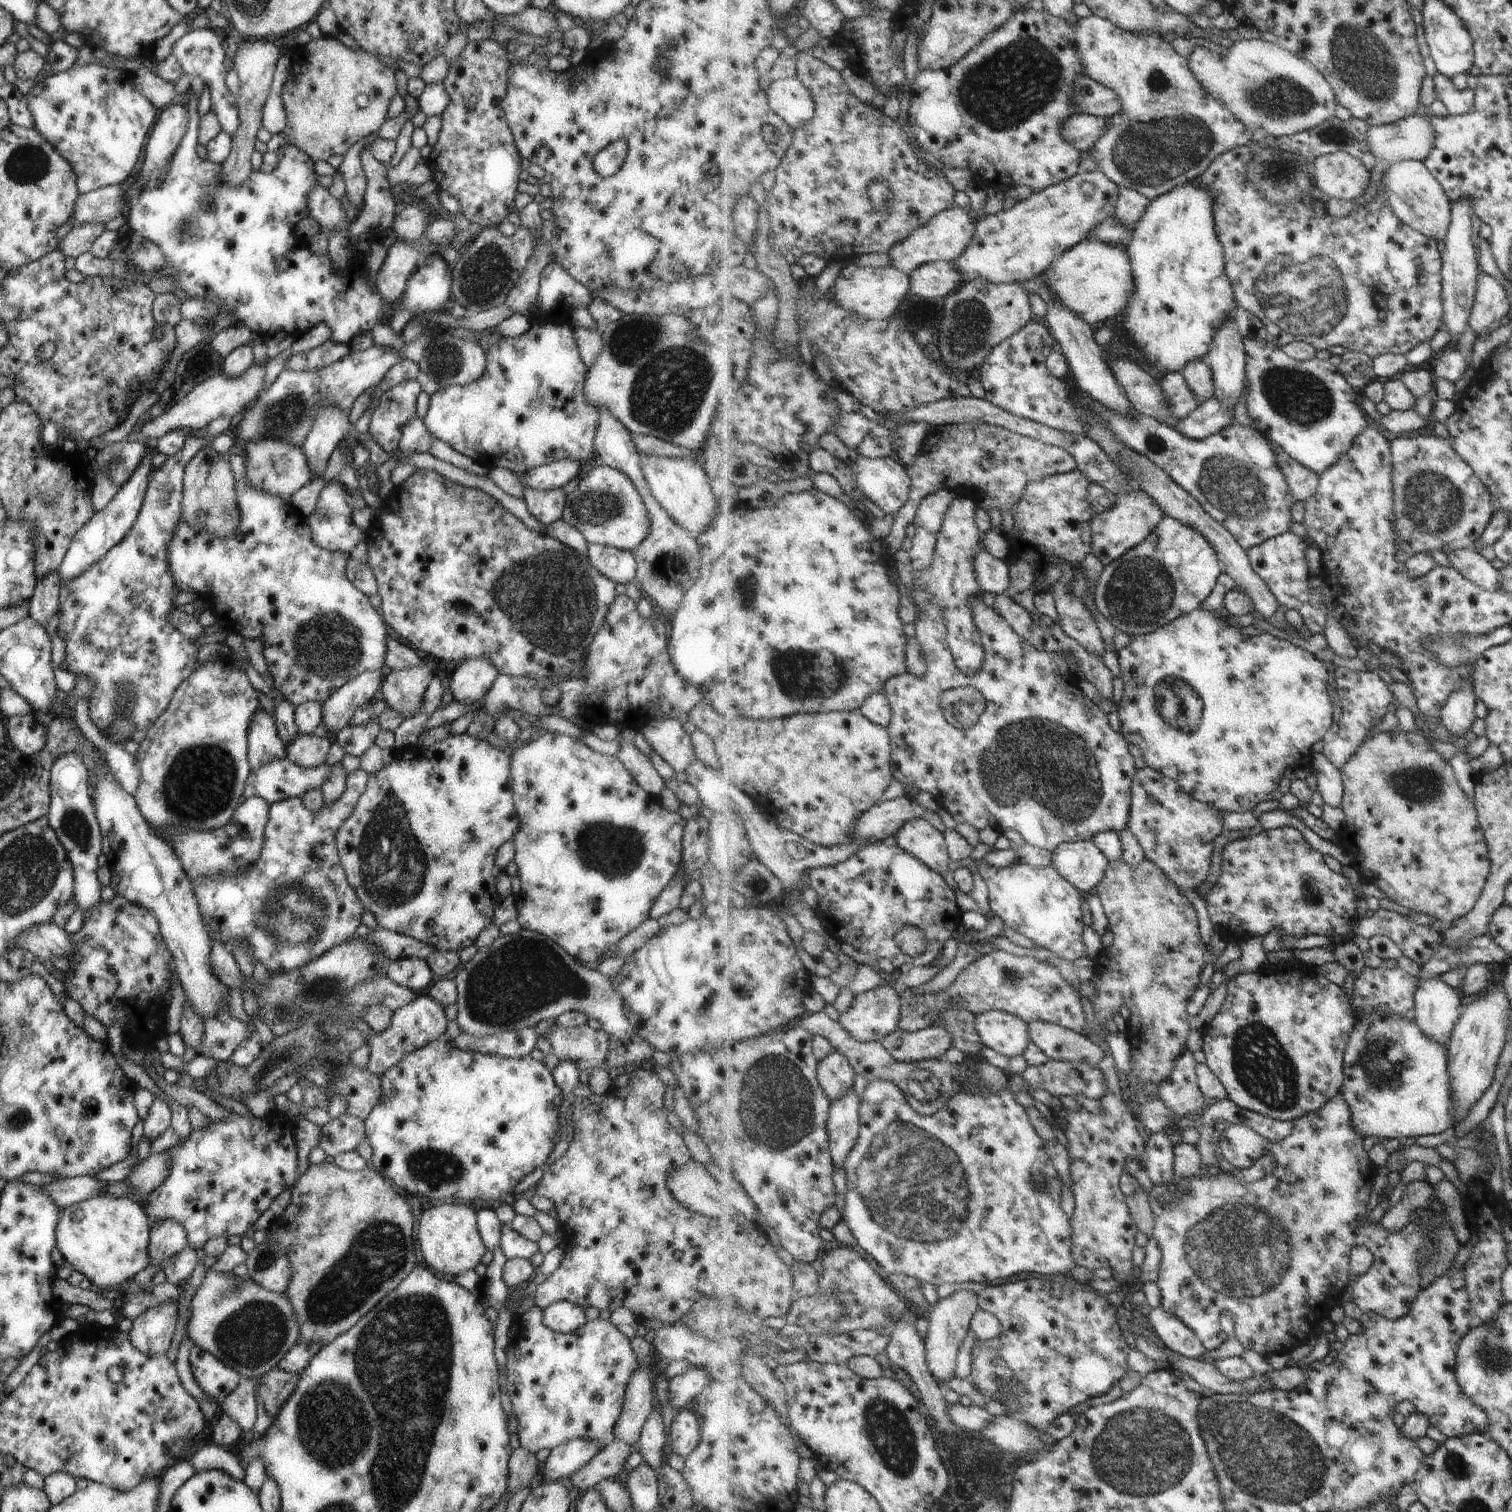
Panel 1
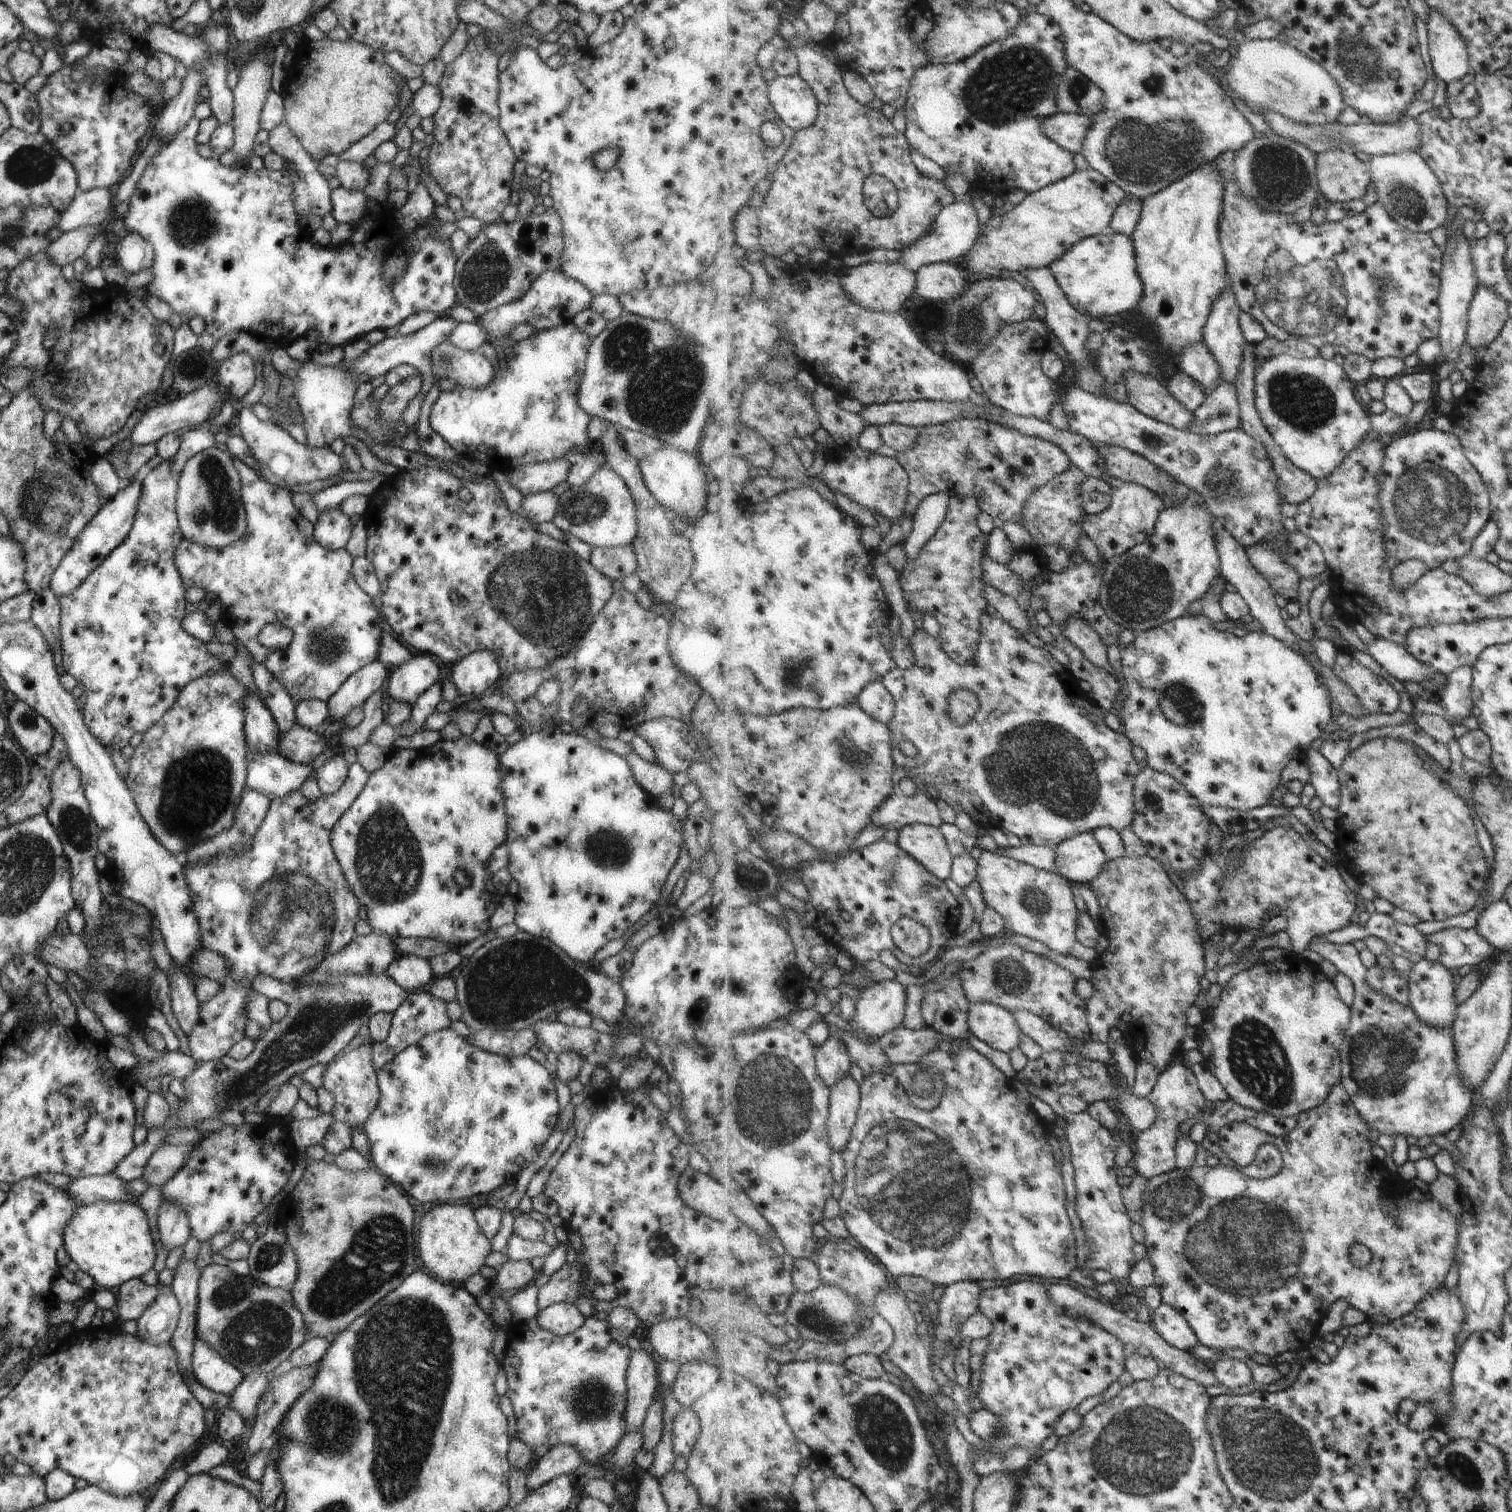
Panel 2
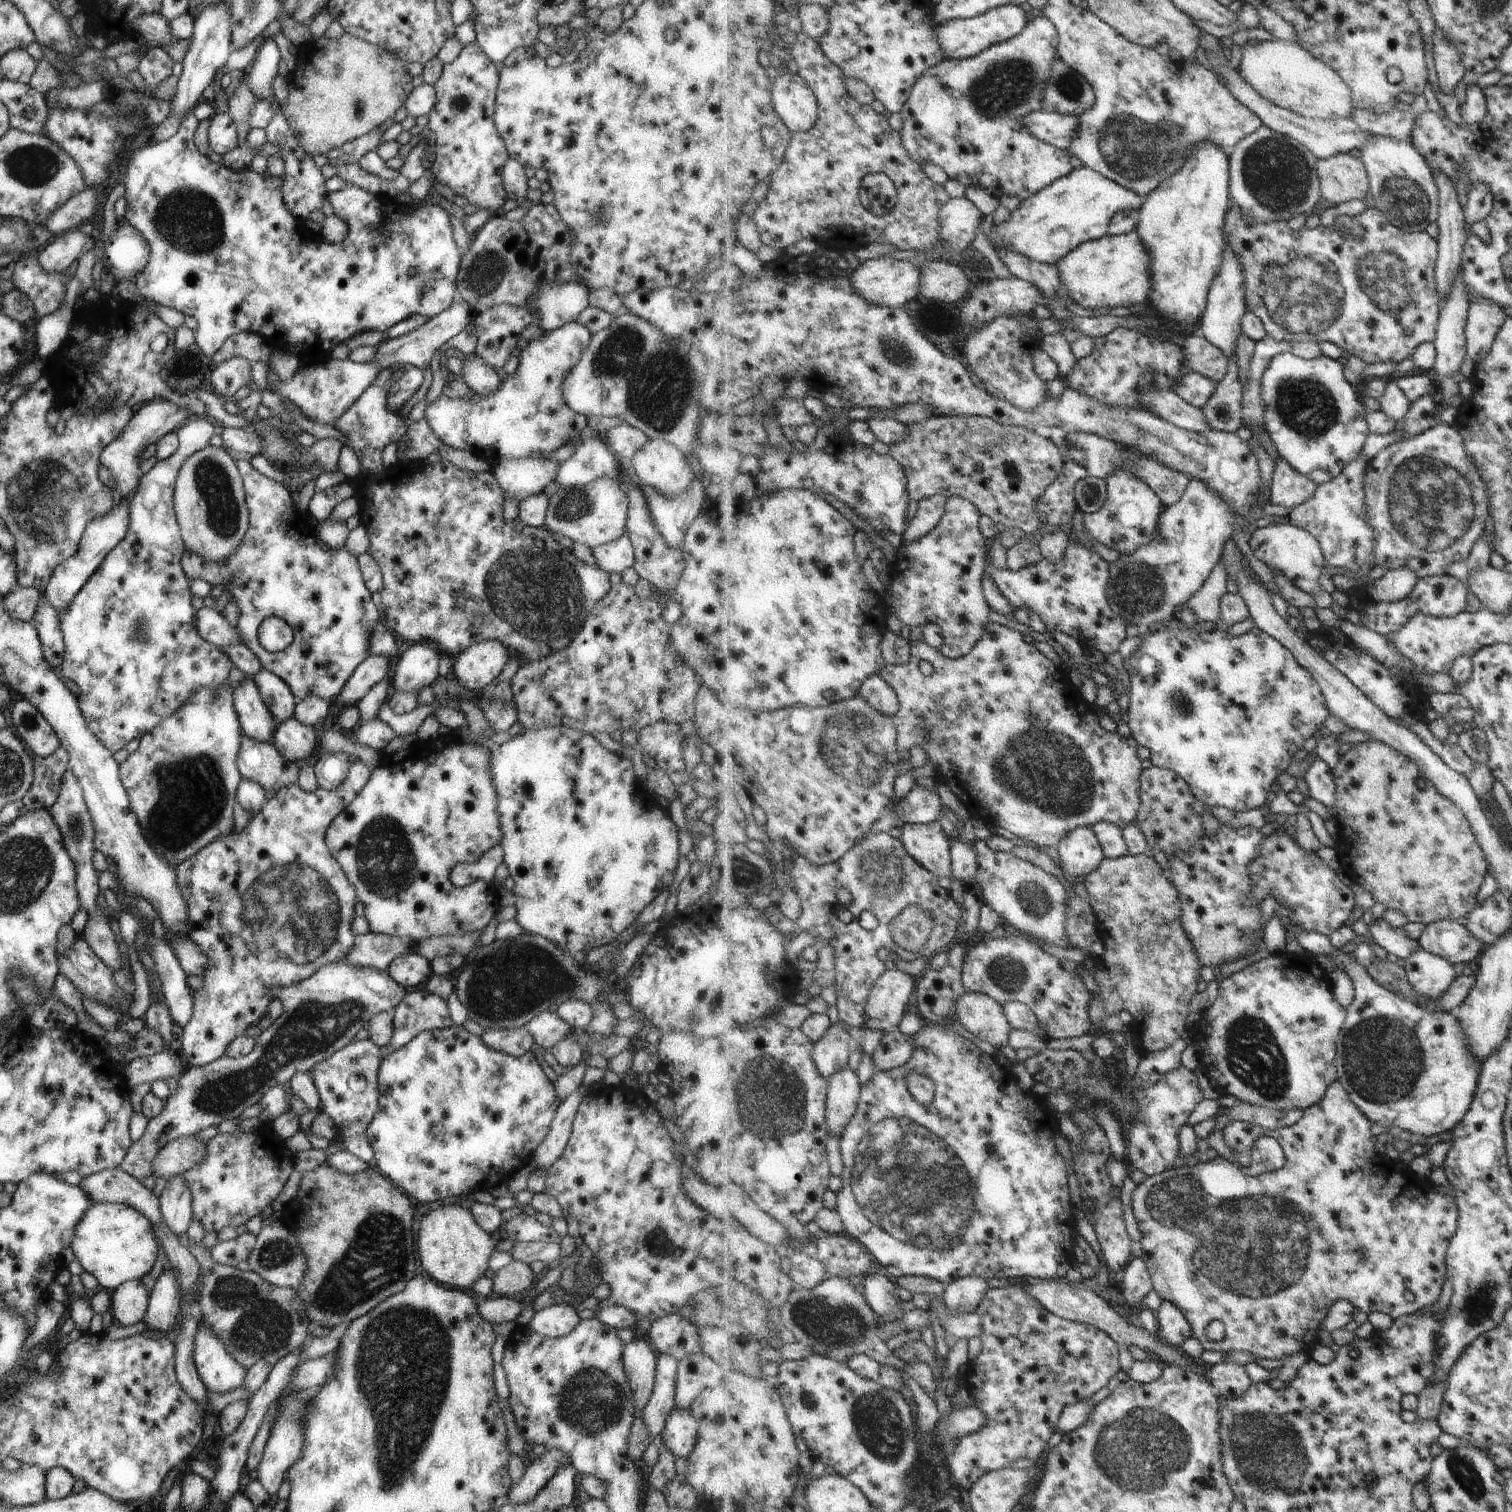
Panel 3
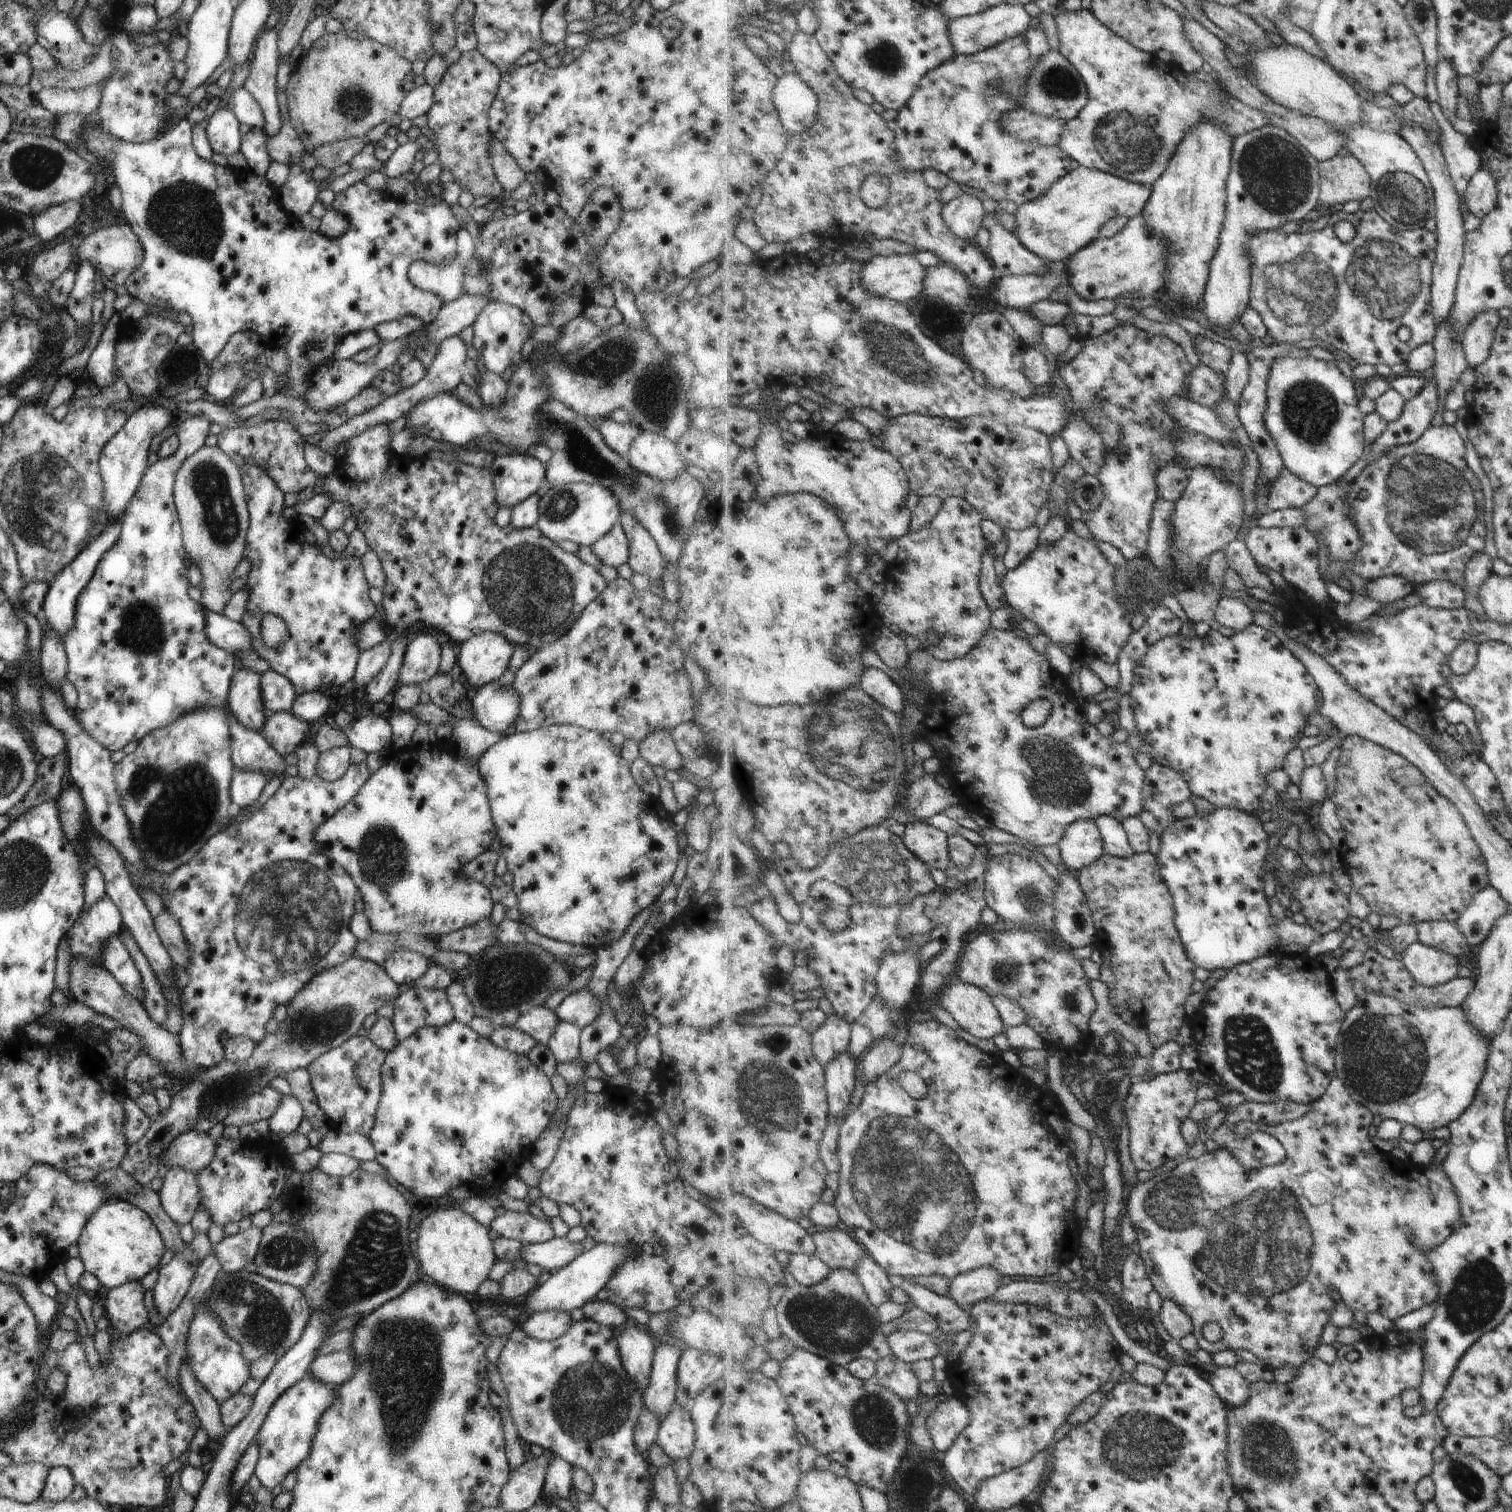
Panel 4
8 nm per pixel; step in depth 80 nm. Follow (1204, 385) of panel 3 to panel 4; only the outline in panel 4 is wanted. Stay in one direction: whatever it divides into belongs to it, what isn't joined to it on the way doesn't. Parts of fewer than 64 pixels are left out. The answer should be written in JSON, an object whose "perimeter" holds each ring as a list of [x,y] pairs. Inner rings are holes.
{"perimeter":[[[1200,365],[1188,378],[1187,398],[1199,405],[1214,408],[1222,401],[1226,392],[1226,376],[1215,373],[1208,365]]]}

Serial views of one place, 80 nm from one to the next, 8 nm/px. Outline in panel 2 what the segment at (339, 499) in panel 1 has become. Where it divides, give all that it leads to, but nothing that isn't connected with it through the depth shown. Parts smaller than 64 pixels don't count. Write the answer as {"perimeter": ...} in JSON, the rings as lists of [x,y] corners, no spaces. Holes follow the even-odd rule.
{"perimeter":[[[339,508],[319,512],[313,526],[313,537],[317,544],[328,550],[344,549],[347,538],[351,536],[351,522]]]}

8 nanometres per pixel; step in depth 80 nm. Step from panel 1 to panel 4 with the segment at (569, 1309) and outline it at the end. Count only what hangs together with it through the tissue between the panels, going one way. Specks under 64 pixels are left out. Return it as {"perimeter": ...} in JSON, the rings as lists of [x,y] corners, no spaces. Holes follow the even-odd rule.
{"perimeter":[[[543,1310],[530,1312],[521,1330],[537,1341],[551,1341],[558,1338],[571,1326],[571,1318],[561,1310]]]}

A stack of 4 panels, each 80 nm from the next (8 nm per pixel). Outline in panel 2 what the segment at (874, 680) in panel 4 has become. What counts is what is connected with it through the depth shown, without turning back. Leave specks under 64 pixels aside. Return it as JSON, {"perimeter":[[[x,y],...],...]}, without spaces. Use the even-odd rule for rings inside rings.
{"perimeter":[[[882,680],[869,682],[861,695],[859,704],[875,720],[881,720],[884,724],[890,725],[895,720],[896,705],[895,698],[885,688]]]}

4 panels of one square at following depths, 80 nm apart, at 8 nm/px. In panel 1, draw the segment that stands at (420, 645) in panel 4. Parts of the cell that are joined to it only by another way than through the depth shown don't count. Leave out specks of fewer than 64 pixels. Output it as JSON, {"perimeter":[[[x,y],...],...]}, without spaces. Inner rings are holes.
{"perimeter":[[[426,659],[416,667],[387,670],[378,695],[387,707],[395,709],[404,718],[413,716],[419,711],[423,692],[427,690],[429,680],[436,675],[438,666],[431,659]]]}

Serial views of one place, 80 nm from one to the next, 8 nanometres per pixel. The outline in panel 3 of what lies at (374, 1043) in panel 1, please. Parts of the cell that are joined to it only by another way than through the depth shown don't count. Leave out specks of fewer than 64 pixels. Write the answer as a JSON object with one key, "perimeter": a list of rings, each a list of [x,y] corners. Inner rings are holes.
{"perimeter":[[[420,986],[407,990],[393,1009],[392,1034],[385,1051],[397,1050],[422,1031],[452,1026],[445,1000]]]}

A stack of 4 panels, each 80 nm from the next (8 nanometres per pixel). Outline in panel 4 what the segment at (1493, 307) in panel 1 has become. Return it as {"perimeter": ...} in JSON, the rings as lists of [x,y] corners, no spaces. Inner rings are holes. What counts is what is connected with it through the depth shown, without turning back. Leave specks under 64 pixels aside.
{"perimeter":[[[1487,310],[1474,317],[1462,334],[1462,347],[1470,367],[1474,370],[1488,362],[1497,328],[1502,322],[1497,310]]]}

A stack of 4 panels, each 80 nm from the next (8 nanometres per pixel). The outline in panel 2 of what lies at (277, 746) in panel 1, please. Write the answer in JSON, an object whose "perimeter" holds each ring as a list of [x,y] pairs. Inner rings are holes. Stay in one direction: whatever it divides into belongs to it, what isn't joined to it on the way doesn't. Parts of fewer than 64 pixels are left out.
{"perimeter":[[[249,689],[241,695],[243,708],[243,732],[246,746],[255,752],[271,752],[277,749],[277,738],[280,734],[273,716],[263,705],[261,698]]]}

